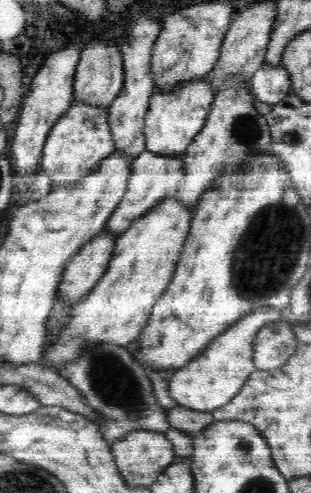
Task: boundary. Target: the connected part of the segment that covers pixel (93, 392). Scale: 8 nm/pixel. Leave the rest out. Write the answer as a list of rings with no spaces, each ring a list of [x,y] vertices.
[[[89,340],[85,347],[81,348],[81,353],[75,360],[70,361],[69,364],[51,365],[49,369],[66,378],[81,393],[85,405],[97,414],[96,422],[100,422],[100,432],[109,444],[120,442],[136,431],[164,433],[171,429],[171,422],[167,418],[168,409],[160,406],[148,370],[135,359],[127,346]]]

